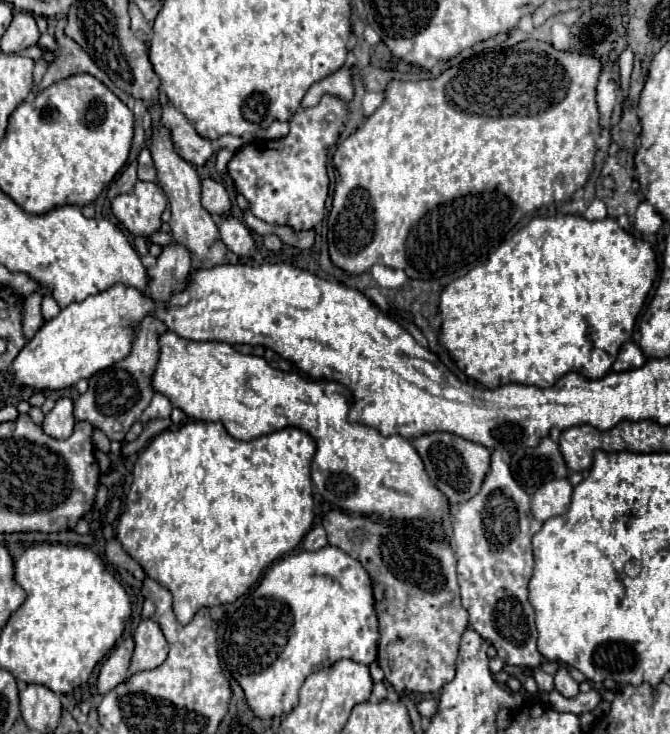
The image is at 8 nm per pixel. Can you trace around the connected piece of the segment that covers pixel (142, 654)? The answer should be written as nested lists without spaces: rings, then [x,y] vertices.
[[[153,618],[141,620],[135,630],[135,652],[131,658],[131,672],[143,672],[157,668],[169,652],[169,644],[159,628],[159,624]]]

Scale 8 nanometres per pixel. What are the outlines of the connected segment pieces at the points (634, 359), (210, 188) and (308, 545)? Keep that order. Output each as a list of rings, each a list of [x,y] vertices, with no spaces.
[[[625,342],[619,350],[619,356],[613,364],[613,370],[631,370],[631,368],[637,368],[637,366],[643,366],[645,364],[645,354],[641,352],[641,348],[635,344],[635,342]]]
[[[205,178],[205,180],[201,180],[201,188],[203,188],[203,206],[205,206],[205,210],[213,212],[217,216],[225,216],[231,208],[231,202],[229,202],[229,194],[223,188],[223,184],[219,184],[211,178]]]
[[[321,524],[313,526],[313,528],[305,534],[303,546],[305,546],[305,550],[319,550],[319,548],[327,546],[327,534],[325,534],[325,528],[323,528]]]

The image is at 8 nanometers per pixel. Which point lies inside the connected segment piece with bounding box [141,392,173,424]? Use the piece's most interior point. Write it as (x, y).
(160, 407)

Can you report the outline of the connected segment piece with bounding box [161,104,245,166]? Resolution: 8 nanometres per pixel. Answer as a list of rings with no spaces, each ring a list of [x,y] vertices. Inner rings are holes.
[[[165,104],[161,108],[163,108],[161,124],[171,130],[171,138],[173,138],[177,154],[185,158],[187,162],[191,162],[193,166],[205,166],[205,162],[223,146],[235,152],[245,144],[245,140],[237,136],[223,136],[219,140],[207,140],[197,134],[193,124],[177,108],[173,108],[171,104]]]

